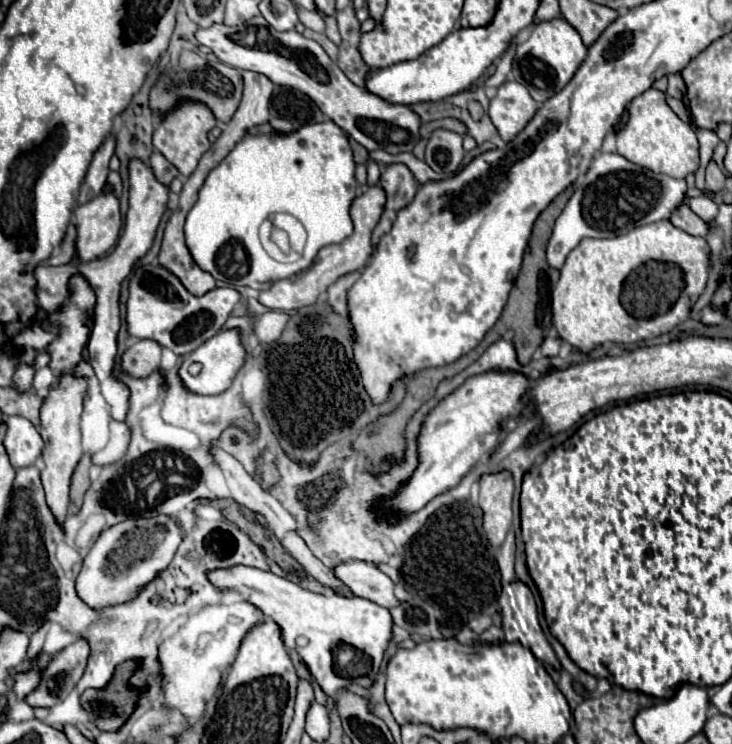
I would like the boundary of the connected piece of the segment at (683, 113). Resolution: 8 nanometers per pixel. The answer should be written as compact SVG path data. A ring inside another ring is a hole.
M667 96L666 102L681 120L684 122L690 121L690 111L683 100Z

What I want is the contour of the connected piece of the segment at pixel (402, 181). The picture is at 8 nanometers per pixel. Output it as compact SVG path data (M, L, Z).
M386 164L380 176L380 186L386 190L386 206L384 214L374 230L374 246L382 234L386 234L392 228L392 220L396 218L396 212L412 202L416 194L416 180L410 168L406 164Z

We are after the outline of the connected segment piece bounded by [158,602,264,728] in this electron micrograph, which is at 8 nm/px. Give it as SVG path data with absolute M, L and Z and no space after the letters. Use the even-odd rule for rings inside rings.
M250 602L204 606L192 614L186 624L158 648L158 660L162 666L162 692L164 706L178 710L186 718L186 726L192 728L206 712L206 702L220 686L222 672L234 662L238 646L248 632L264 620L264 614Z

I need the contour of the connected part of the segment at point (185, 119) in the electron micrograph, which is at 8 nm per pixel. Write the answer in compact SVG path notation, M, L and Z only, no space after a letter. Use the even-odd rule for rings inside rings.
M182 100L182 104L174 108L174 112L166 112L164 120L158 122L158 128L152 134L152 142L154 148L162 152L164 158L180 170L182 176L190 176L198 166L202 154L210 148L208 132L214 126L216 126L216 118L210 112L210 108L206 108L206 104L198 104L196 100Z

